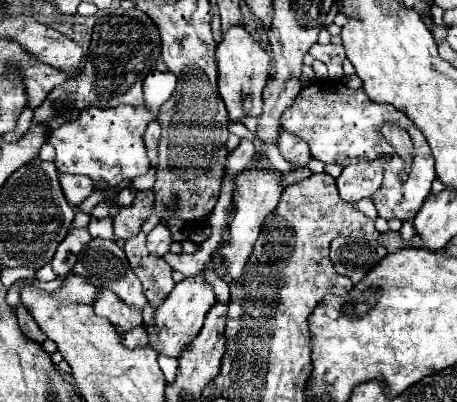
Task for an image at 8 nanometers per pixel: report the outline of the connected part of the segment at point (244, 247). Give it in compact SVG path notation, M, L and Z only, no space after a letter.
M250 167L250 169L244 169L238 177L236 177L236 191L234 191L234 205L236 205L236 211L232 215L232 221L230 221L230 235L232 235L232 241L230 245L222 247L220 253L228 265L228 279L236 281L252 253L252 245L260 233L260 225L264 221L264 217L276 209L278 205L278 199L282 195L282 173L270 169L270 171L260 171L256 167Z

